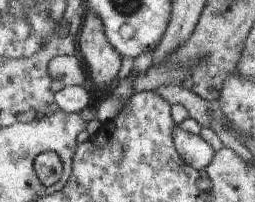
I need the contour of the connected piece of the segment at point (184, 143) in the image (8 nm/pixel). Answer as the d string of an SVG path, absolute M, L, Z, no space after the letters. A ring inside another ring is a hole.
M177 124L172 139L175 141L176 151L188 165L202 169L212 161L215 151L200 134L188 132Z

